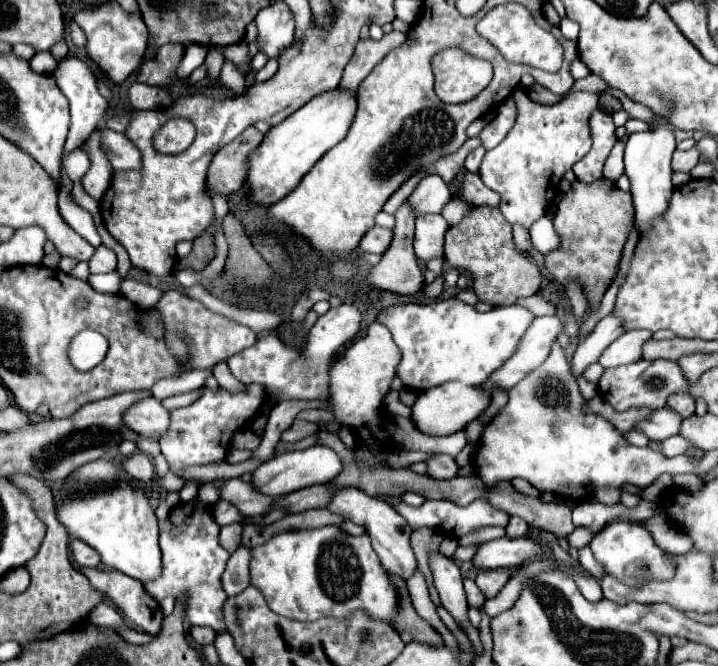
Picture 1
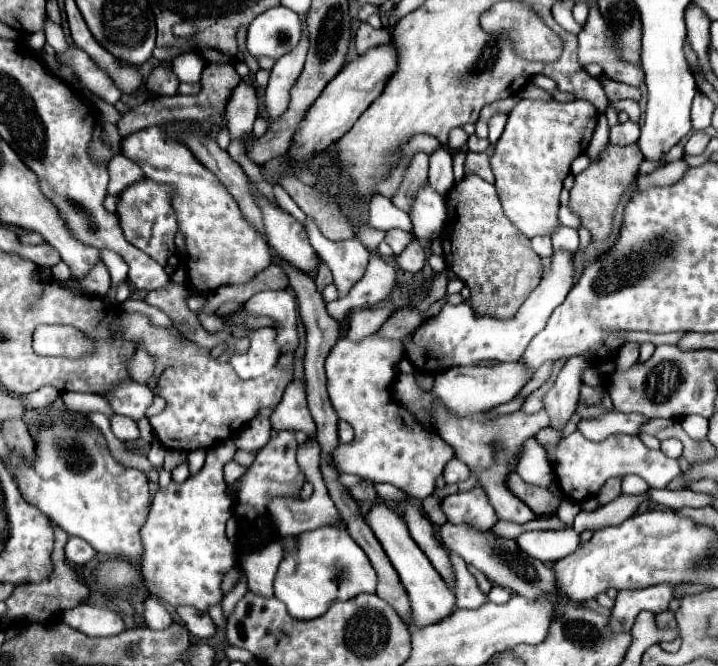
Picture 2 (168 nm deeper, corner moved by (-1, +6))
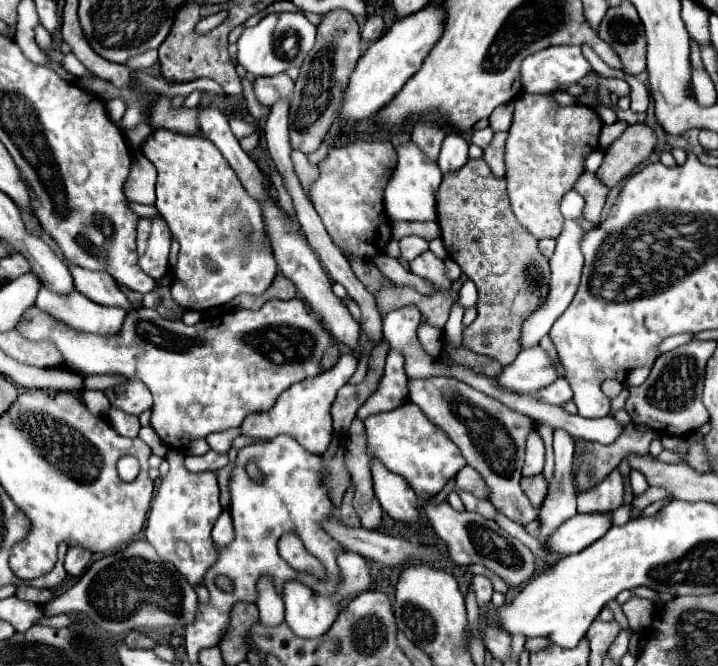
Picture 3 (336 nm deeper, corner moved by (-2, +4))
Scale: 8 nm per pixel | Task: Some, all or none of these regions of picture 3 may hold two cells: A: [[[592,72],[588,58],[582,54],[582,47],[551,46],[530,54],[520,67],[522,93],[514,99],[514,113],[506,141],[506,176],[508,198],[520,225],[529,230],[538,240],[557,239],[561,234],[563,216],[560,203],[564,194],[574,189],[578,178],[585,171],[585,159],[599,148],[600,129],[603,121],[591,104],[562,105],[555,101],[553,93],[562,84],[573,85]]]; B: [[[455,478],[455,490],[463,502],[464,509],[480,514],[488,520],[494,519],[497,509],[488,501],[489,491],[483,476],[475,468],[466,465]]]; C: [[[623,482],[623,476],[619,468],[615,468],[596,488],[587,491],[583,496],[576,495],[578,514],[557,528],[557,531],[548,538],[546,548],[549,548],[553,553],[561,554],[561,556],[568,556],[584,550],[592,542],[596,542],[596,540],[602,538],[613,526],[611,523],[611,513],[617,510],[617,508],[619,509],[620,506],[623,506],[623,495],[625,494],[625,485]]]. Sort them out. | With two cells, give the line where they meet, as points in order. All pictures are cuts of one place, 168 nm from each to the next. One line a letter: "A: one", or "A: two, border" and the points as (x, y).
A: two, border (523, 92), (550, 92), (552, 94)
B: two, border (455, 489), (465, 489), (477, 497), (487, 500)
C: two, border (578, 513), (594, 512), (610, 513)

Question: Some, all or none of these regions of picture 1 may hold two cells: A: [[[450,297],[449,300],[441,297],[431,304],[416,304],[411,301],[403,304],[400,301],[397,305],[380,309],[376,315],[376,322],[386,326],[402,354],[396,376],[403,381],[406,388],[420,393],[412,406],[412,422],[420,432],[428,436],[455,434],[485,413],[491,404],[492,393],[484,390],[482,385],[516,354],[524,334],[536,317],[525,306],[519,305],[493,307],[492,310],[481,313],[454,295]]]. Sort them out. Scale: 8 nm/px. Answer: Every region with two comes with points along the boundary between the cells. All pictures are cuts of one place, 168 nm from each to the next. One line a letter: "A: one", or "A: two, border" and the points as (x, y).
A: two, border (481, 386), (466, 384), (463, 381), (453, 379), (419, 392)

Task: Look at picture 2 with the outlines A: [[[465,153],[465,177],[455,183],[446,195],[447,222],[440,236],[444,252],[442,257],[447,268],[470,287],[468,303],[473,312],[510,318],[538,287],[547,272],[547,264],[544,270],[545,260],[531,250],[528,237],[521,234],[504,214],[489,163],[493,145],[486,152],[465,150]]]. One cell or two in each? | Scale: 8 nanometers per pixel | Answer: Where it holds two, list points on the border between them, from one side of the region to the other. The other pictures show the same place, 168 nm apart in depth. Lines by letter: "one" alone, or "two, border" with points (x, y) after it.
A: two, border (465, 175), (472, 172), (493, 184)

